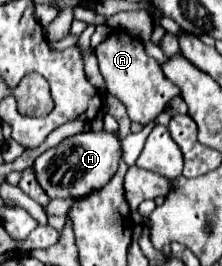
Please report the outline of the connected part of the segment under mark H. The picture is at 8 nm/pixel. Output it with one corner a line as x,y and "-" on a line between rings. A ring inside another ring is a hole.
82,132
60,142
56,148
46,150
42,156
36,158
34,170
38,184
50,198
84,198
94,190
104,188
108,180
116,174
118,162
122,156
120,136
118,132

